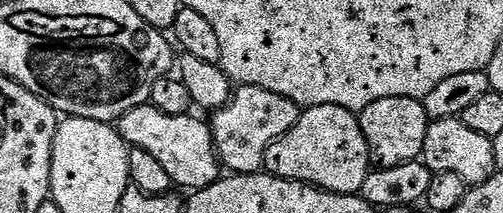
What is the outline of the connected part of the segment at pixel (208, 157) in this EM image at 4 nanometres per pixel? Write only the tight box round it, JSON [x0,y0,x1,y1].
[116,105,220,192]

